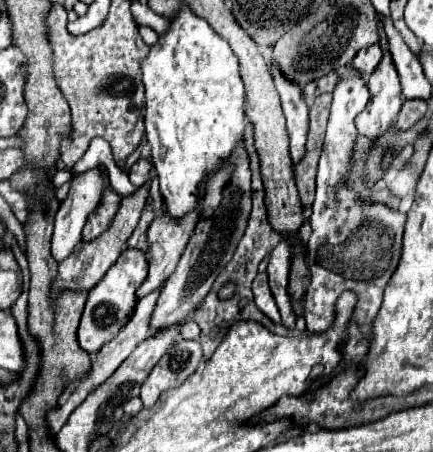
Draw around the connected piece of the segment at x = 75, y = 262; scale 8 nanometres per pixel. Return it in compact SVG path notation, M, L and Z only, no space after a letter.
M145 182L143 186L139 186L133 194L129 196L123 196L121 198L121 204L119 204L119 210L115 214L115 218L111 220L109 224L109 230L105 230L103 234L99 234L95 240L81 240L75 250L71 252L71 256L67 256L61 264L59 264L59 274L57 274L57 280L55 280L55 288L63 290L63 288L93 288L101 278L103 274L115 264L115 260L119 258L127 238L131 236L133 228L137 226L137 220L141 216L141 210L143 210L143 204L147 200L147 194L149 194L149 186L151 182Z

